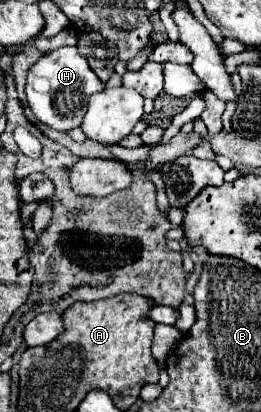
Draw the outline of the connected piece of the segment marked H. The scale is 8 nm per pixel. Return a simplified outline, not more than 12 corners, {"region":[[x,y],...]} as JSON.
{"region":[[78,47],[46,51],[28,71],[34,117],[80,127],[104,85]]}

